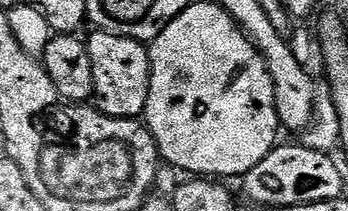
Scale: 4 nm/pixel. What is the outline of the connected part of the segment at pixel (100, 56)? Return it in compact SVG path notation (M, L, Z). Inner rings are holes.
M93 31L93 34L88 34L87 44L91 55L91 71L95 75L93 91L96 108L106 113L108 117L140 118L147 107L147 95L151 83L151 63L149 62L148 48L134 37L124 37L123 35L100 31Z

